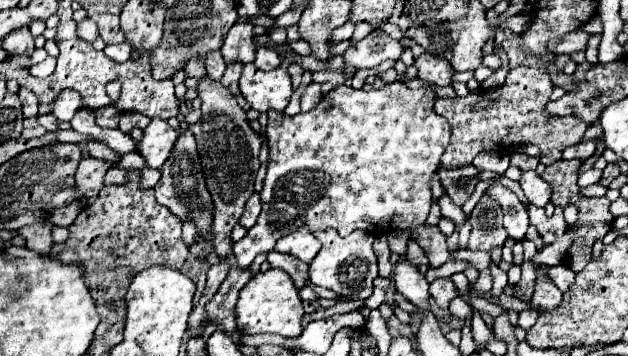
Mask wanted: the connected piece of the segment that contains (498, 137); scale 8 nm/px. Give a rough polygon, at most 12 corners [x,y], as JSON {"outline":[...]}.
{"outline":[[508,72],[496,90],[438,98],[452,126],[444,168],[536,144],[540,162],[582,142],[576,116],[548,120],[548,72]]}

